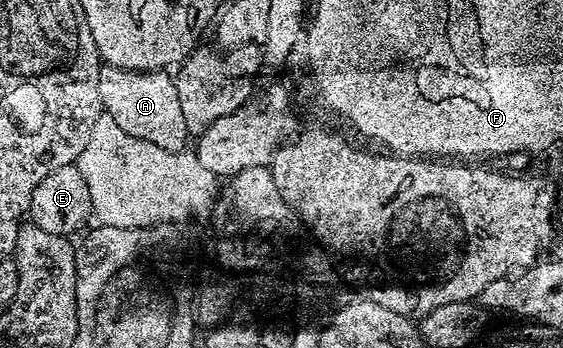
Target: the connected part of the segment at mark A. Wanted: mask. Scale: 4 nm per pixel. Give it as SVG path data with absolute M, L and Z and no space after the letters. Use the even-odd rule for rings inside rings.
M100 65L99 87L104 114L113 116L129 136L149 140L165 152L180 153L189 141L185 116L181 113L181 100L177 97L175 79L167 70L126 70L116 66Z

